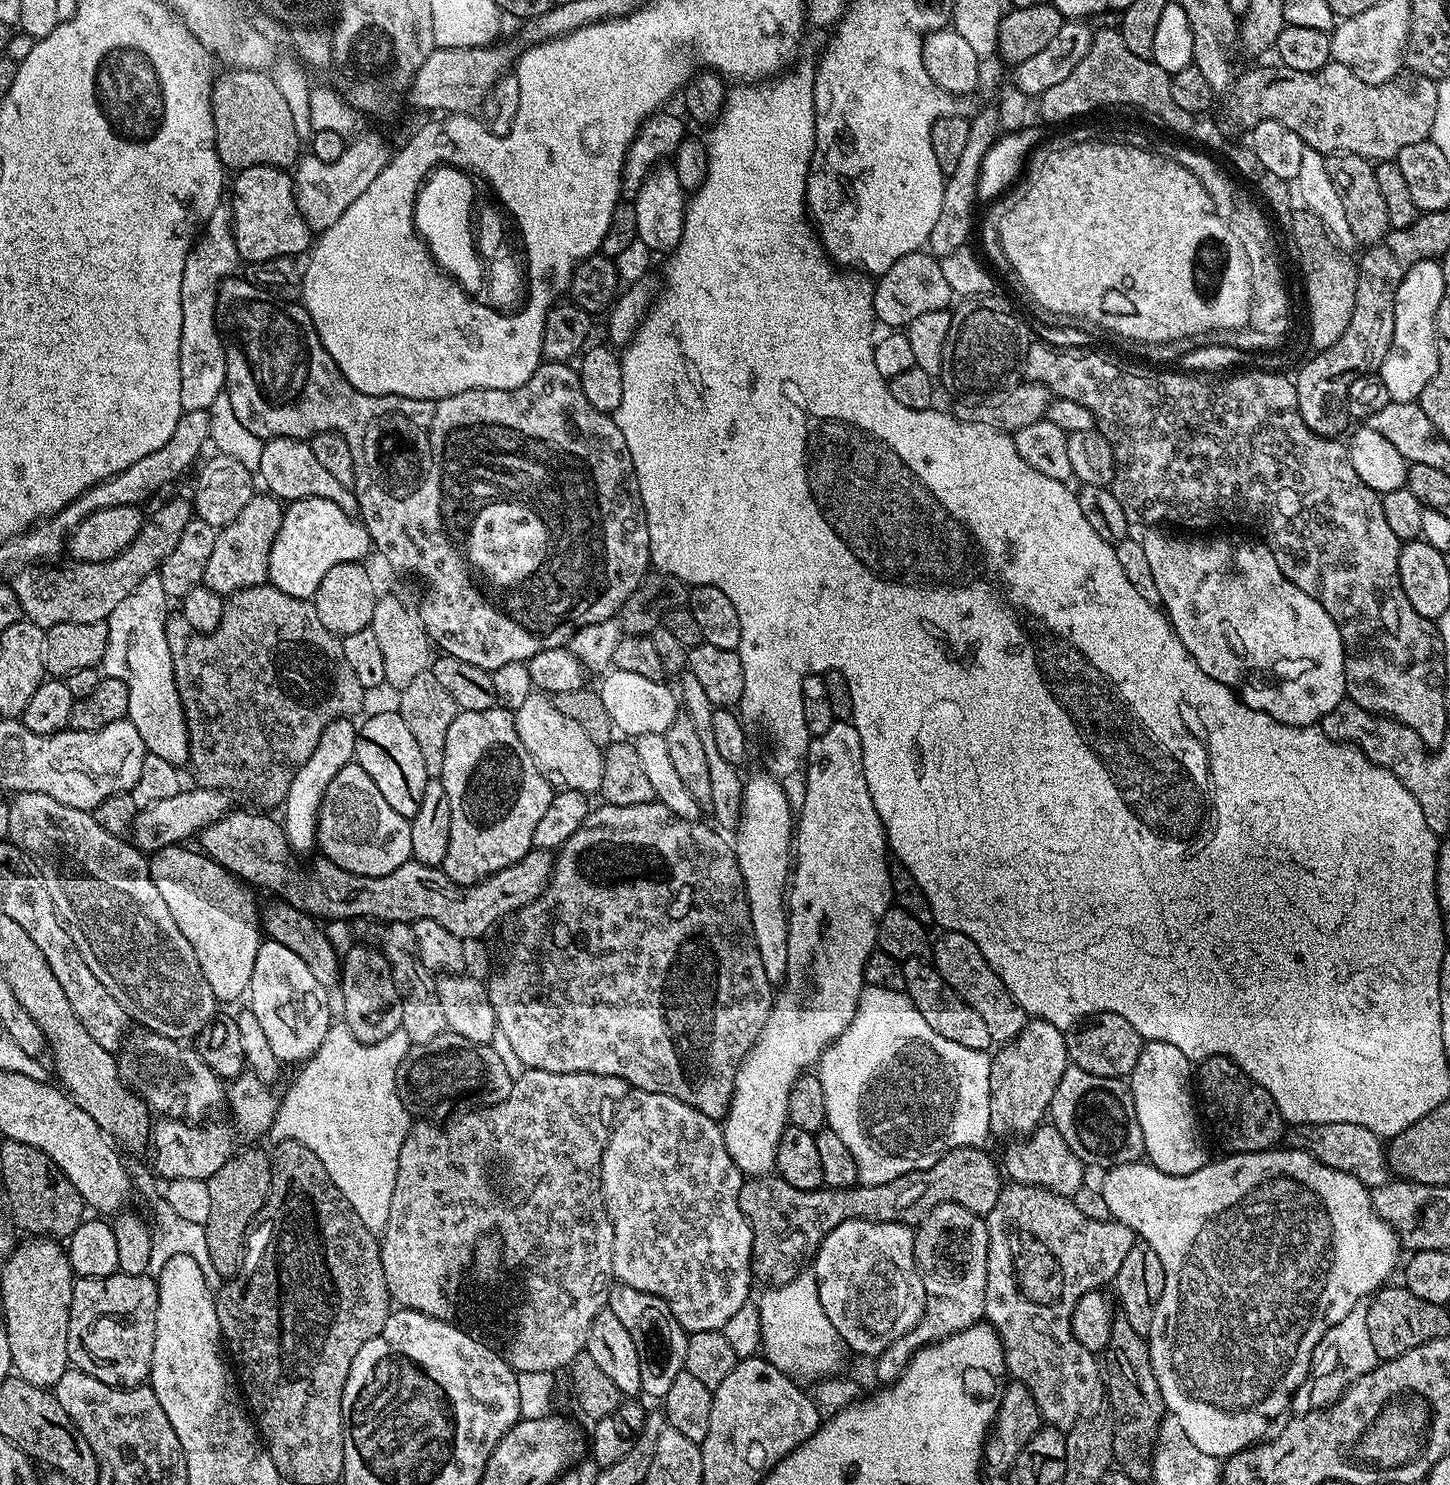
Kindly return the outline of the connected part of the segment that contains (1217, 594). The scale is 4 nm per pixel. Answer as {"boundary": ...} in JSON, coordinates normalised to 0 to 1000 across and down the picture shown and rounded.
{"boundary":[[[794,354],[791,356],[792,358],[788,361],[788,366],[790,370],[790,376],[793,378],[793,385],[796,386],[796,395],[799,395],[799,400],[801,400],[801,411],[808,420],[808,424],[812,427],[815,435],[829,448],[834,457],[843,459],[847,464],[852,466],[855,469],[855,472],[859,475],[862,475],[868,479],[872,479],[878,482],[879,485],[883,485],[886,488],[892,488],[896,490],[900,489],[910,488],[920,475],[925,474],[928,470],[928,464],[927,463],[927,433],[923,427],[923,422],[912,411],[912,408],[903,400],[895,397],[892,392],[890,392],[881,384],[881,378],[879,376],[877,371],[874,369],[871,365],[863,366],[861,364],[854,364],[852,361],[836,361],[839,360],[814,360],[817,361],[808,361],[808,358],[803,357],[800,354]]]}

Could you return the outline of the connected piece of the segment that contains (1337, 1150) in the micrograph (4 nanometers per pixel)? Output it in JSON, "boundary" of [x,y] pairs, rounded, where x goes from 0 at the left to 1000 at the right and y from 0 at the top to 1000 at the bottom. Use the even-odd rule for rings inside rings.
{"boundary":[[[934,756],[897,757],[888,763],[887,768],[890,772],[903,776],[909,782],[920,788],[926,788],[928,791],[936,792],[944,801],[958,797],[959,787],[956,770],[953,766],[948,764],[948,761],[941,758],[934,758]]]}

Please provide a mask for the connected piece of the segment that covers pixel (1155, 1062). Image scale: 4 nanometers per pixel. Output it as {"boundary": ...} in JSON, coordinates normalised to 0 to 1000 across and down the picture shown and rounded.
{"boundary":[[[791,701],[785,710],[779,732],[785,758],[788,758],[791,783],[808,792],[823,791],[823,788],[832,783],[832,778],[830,770],[828,768],[828,760],[825,758],[826,746],[823,743],[823,714],[819,714],[812,704],[807,704],[807,702]]]}

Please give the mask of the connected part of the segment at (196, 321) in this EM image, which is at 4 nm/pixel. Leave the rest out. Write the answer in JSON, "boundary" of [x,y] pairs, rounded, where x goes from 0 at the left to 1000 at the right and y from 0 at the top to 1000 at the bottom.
{"boundary":[[[153,136],[148,141],[148,144],[145,144],[143,150],[140,152],[139,156],[137,157],[137,161],[133,164],[132,168],[130,169],[128,174],[128,179],[126,182],[126,228],[124,228],[124,254],[126,255],[126,265],[124,266],[124,273],[127,277],[133,277],[134,276],[143,276],[148,271],[148,268],[150,268],[150,265],[154,263],[154,255],[156,255],[156,232],[153,228],[153,224],[149,217],[149,196],[150,193],[158,186],[163,182],[163,180],[167,178],[164,168],[163,168],[163,163],[160,161],[160,141],[157,137]]]}

